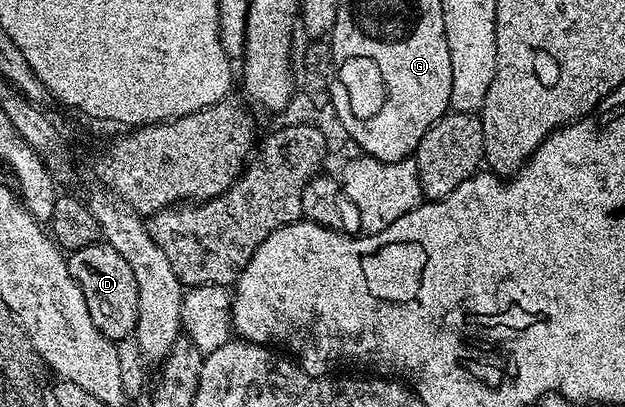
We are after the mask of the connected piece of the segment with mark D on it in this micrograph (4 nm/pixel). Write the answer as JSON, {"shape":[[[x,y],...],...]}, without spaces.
{"shape":[[[98,242],[83,246],[83,250],[68,253],[67,259],[75,282],[83,290],[91,322],[95,322],[100,332],[111,341],[118,342],[132,337],[137,331],[139,294],[135,286],[135,274],[131,274],[131,266],[127,266],[119,250],[107,243]]]}

